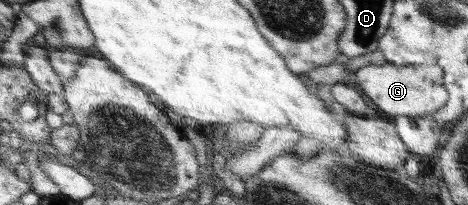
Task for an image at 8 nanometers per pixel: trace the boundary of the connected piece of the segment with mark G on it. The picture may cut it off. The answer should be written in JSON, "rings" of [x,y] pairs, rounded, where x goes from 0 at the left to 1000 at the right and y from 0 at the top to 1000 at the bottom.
{"rings":[[[827,302],[823,317],[776,317],[759,351],[759,415],[767,415],[778,468],[788,473],[833,571],[912,571],[934,551],[957,493],[947,332],[925,307],[850,322]]]}

